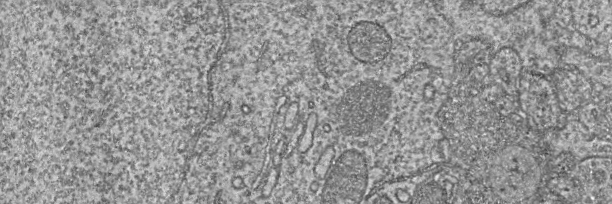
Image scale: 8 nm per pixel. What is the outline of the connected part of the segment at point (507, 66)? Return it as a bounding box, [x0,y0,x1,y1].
[489,48,523,102]

